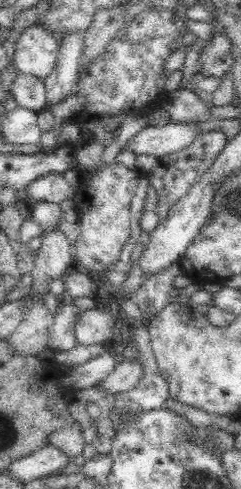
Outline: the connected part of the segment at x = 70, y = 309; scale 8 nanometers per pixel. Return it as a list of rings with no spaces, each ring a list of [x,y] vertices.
[[[74,303],[63,305],[60,311],[56,312],[53,326],[49,329],[48,346],[53,351],[69,351],[78,343],[75,326],[85,311]]]

